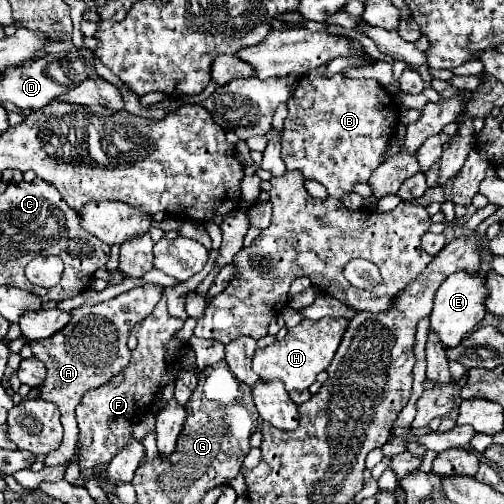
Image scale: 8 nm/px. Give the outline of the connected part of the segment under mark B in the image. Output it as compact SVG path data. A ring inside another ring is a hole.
M325 65L319 71L309 71L297 83L297 91L287 101L289 115L285 119L285 129L281 135L281 153L287 171L301 171L305 179L315 179L323 183L331 197L345 197L353 193L355 183L367 183L371 171L383 163L393 133L399 123L399 107L393 95L379 85L375 79L349 79L343 73L325 77Z

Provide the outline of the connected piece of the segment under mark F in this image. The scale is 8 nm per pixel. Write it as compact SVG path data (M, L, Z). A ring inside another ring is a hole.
M161 299L153 313L137 323L131 329L131 335L137 337L137 349L131 355L129 365L123 369L123 373L115 375L111 383L105 387L99 387L95 391L89 391L83 397L83 403L77 407L77 423L79 423L79 467L81 469L93 469L107 465L131 439L131 423L143 415L153 399L163 391L163 387L173 381L183 367L195 369L195 355L191 353L191 347L185 347L185 357L179 357L175 363L165 361L165 345L175 337L175 333L183 327L183 321L177 317L171 317L167 313L165 301Z

